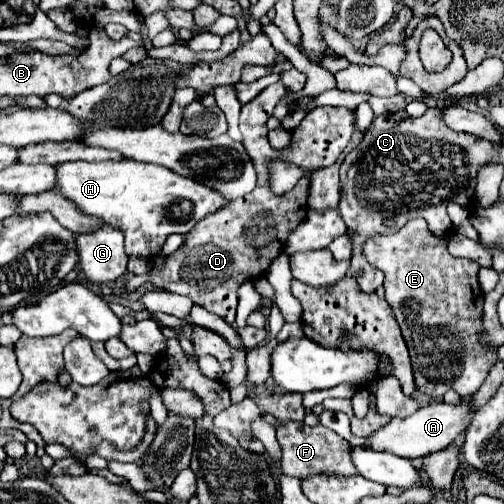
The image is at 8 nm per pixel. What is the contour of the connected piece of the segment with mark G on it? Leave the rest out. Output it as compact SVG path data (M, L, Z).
M103 225L91 233L79 233L77 243L77 267L95 283L107 283L119 279L127 271L127 257L123 251L123 237L119 229Z

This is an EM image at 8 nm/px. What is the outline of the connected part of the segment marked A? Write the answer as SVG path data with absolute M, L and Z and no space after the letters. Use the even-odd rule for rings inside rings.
M443 401L429 403L427 407L421 407L417 413L413 413L405 419L393 417L387 425L383 425L381 429L377 429L375 433L371 433L367 437L365 447L375 449L375 451L393 453L393 455L399 455L405 459L419 459L433 451L445 449L469 427L469 423L471 423L471 409L467 407L467 403L461 403L461 405L449 405Z

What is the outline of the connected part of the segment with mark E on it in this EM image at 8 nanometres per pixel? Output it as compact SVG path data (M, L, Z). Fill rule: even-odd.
M411 219L395 233L377 233L373 239L365 241L363 256L373 266L385 273L385 297L391 305L395 319L401 327L403 339L409 347L415 385L431 399L441 399L447 389L455 389L461 397L469 397L477 393L483 381L489 375L489 369L497 361L495 349L487 351L479 345L477 333L481 329L481 309L483 309L483 293L477 283L479 263L471 259L457 259L447 251L449 235L437 237L433 235L425 219Z

